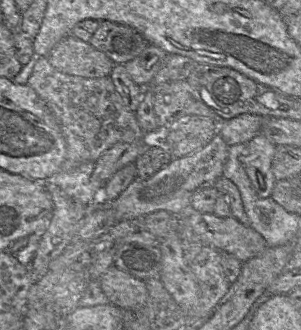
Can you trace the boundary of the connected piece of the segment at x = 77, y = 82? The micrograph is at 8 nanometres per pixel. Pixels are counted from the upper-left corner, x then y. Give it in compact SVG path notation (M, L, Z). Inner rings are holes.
M39 57L27 84L34 89L55 117L66 141L66 158L62 164L63 171L71 171L83 162L96 162L104 151L113 145L125 142L141 142L145 133L141 130L135 114L125 107L116 92L110 76L87 79L68 75L56 70L47 57Z

